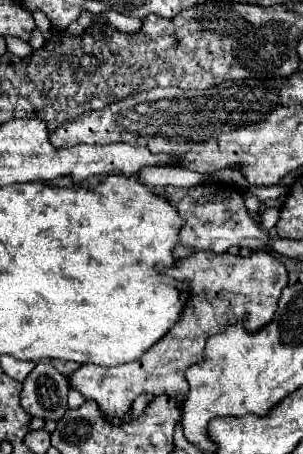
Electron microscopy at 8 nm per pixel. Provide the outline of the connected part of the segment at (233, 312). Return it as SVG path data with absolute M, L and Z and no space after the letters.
M193 252L191 256L175 262L175 266L171 268L171 276L189 286L187 300L177 324L173 324L173 328L157 344L153 344L135 362L119 364L113 368L83 364L77 372L67 376L69 388L83 394L87 400L95 400L105 418L123 418L133 400L143 392L153 392L157 396L185 396L185 370L187 366L203 360L207 338L221 334L227 326L239 322L247 312L247 328L259 330L273 318L281 290L287 286L285 266L267 252L253 252L247 258L227 252Z

